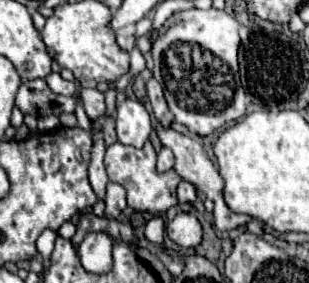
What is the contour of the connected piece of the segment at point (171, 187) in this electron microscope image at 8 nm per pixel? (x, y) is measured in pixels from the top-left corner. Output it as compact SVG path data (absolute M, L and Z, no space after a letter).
M150 141L144 143L144 147L136 149L130 145L122 145L122 143L114 143L106 149L106 173L108 179L114 183L120 183L126 189L126 197L128 197L128 205L136 211L142 213L150 213L150 215L162 215L164 211L168 211L172 205L178 203L176 199L176 187L182 181L178 177L178 173L174 171L166 171L162 175L158 175L154 171L156 165L156 151L152 147Z

